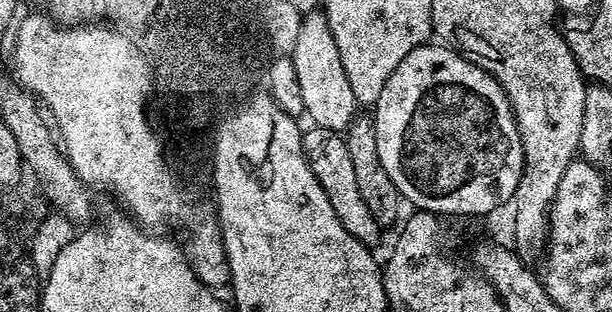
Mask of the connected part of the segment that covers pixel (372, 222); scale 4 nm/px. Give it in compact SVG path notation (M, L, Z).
M309 127L301 134L301 146L315 179L319 179L319 187L323 187L327 199L331 199L331 207L335 207L335 215L339 215L339 223L343 223L346 231L359 239L359 243L376 246L376 241L383 236L383 230L375 215L371 215L371 207L363 203L363 195L359 195L355 166L351 164L351 155L347 152L344 136L335 129Z

